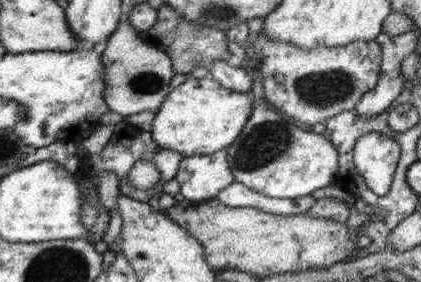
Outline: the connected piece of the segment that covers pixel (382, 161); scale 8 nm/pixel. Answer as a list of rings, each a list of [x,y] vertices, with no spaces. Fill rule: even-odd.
[[[368,132],[352,150],[360,177],[379,196],[389,192],[400,159],[400,144],[387,135]]]

